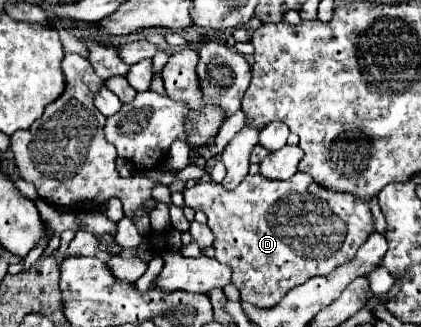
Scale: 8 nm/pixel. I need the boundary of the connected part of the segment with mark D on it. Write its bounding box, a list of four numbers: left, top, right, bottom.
[184,173,374,307]

